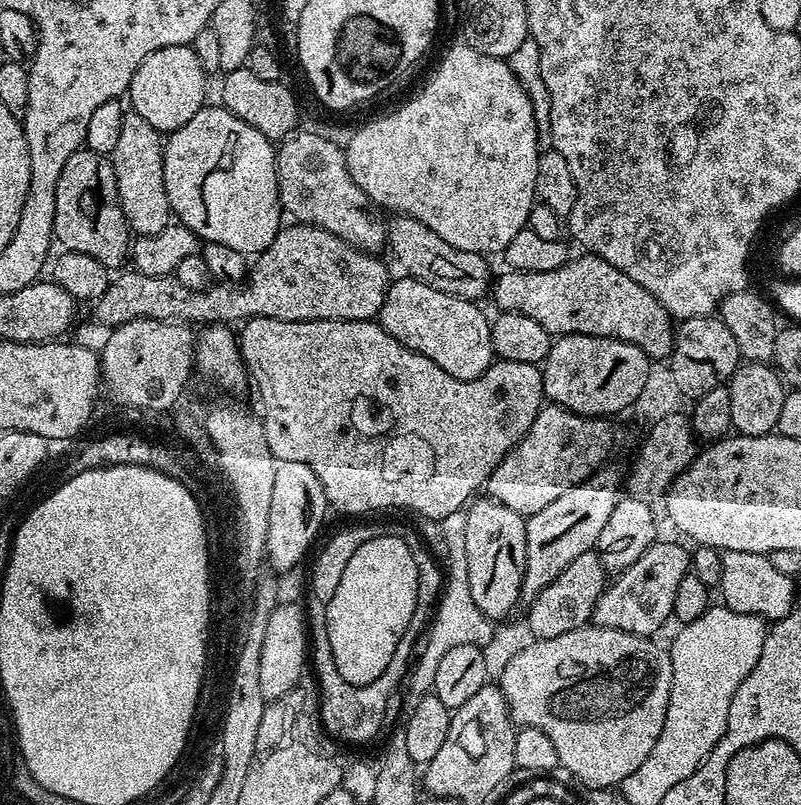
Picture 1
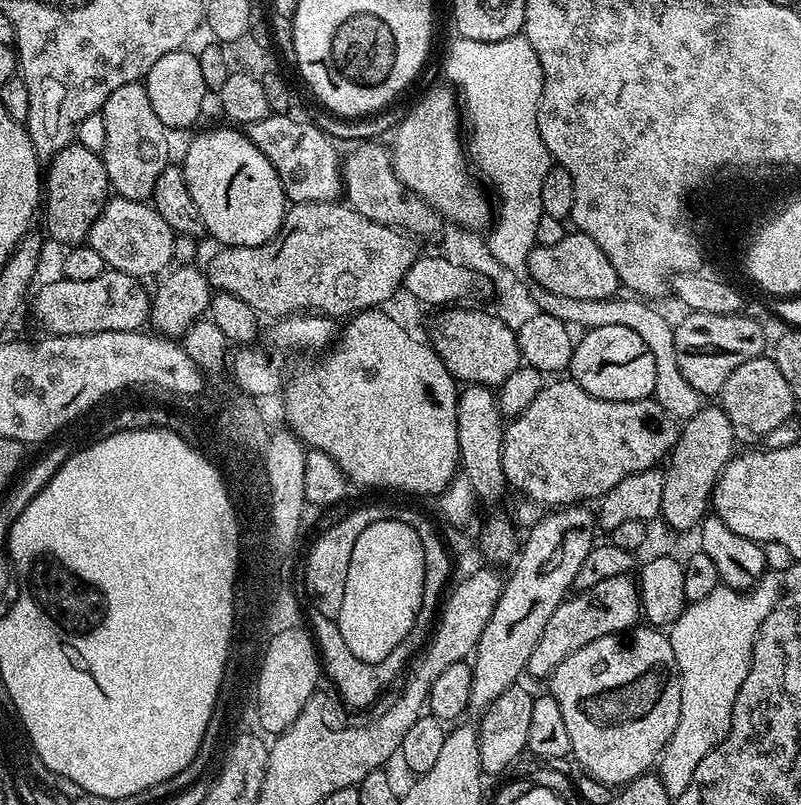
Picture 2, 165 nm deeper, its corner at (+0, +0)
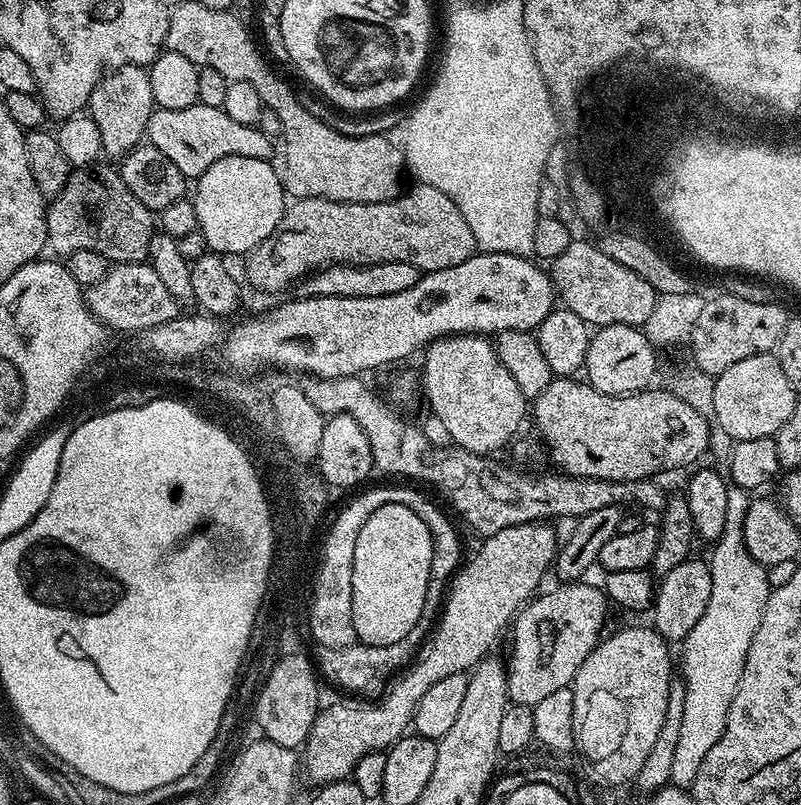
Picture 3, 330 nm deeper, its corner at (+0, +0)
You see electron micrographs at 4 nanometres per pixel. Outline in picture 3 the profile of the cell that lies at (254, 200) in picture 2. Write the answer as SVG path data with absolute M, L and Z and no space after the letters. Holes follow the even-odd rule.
M227 156L210 166L206 174L195 181L194 203L198 214L199 230L205 235L207 247L216 254L241 252L247 254L279 228L284 216L286 193L279 171L258 158Z

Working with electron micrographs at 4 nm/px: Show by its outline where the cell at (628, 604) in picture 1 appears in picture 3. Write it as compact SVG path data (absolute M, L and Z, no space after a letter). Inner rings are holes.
M564 582L553 592L541 591L517 612L510 625L512 649L506 655L511 703L531 706L554 694L554 690L569 687L578 666L600 643L610 601L603 587L588 583Z

